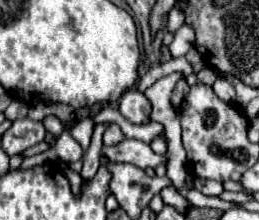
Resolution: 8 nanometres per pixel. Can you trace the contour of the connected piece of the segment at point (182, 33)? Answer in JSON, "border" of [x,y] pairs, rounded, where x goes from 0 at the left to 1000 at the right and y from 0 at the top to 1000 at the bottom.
{"border":[[[707,109],[707,118],[676,145],[676,173],[668,173],[660,209],[653,209],[660,255],[668,255],[668,264],[714,255],[714,245],[745,218],[745,191],[753,191],[753,155],[745,155],[745,136],[737,136],[722,109]]]}

